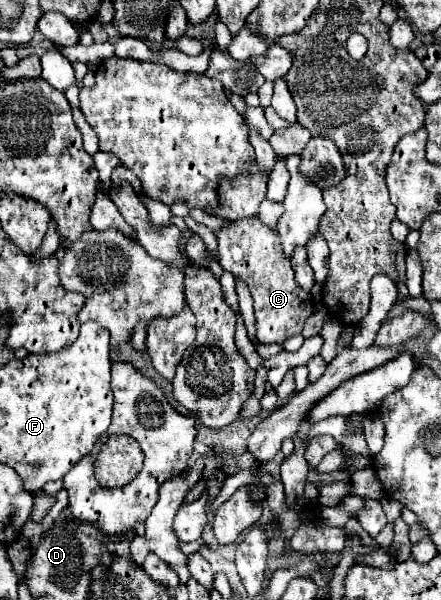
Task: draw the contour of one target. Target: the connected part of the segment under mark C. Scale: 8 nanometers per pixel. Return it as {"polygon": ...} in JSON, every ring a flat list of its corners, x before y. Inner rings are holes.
{"polygon":[[258,216,242,218,240,222,230,222,216,232,218,240,218,262,234,278,242,280,254,300,256,316,256,338,260,344,282,344,286,338,292,338,302,332,304,322,312,314,310,294,300,290,294,280,294,270,284,258,278,232,260,222]]}

